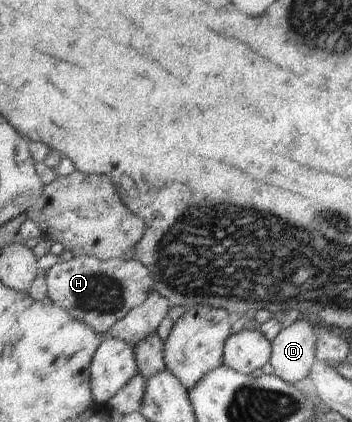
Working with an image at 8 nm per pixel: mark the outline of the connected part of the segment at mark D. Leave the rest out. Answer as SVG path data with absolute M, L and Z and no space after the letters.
M294 321L272 341L271 366L273 372L290 384L309 378L317 361L318 335L316 322Z

